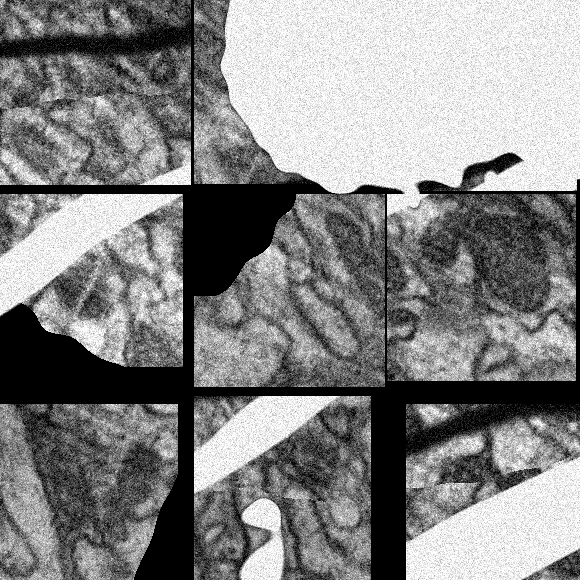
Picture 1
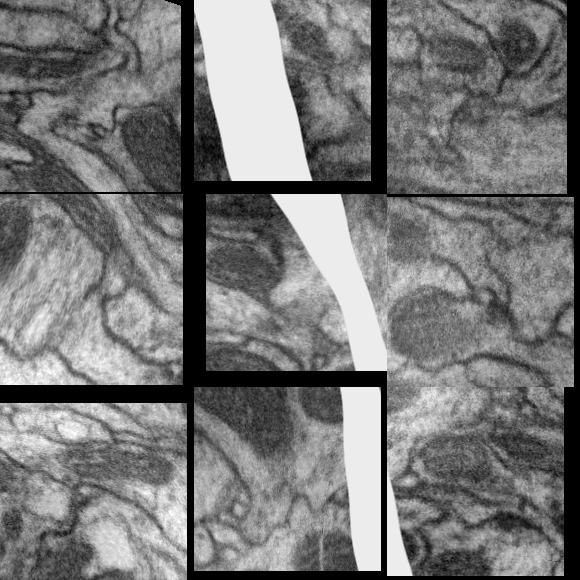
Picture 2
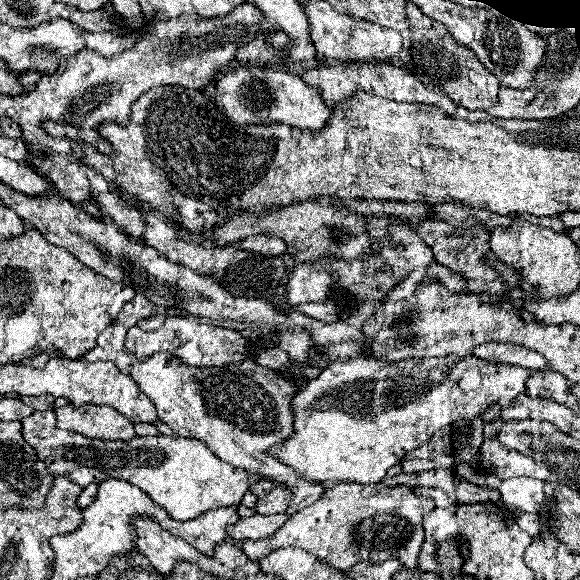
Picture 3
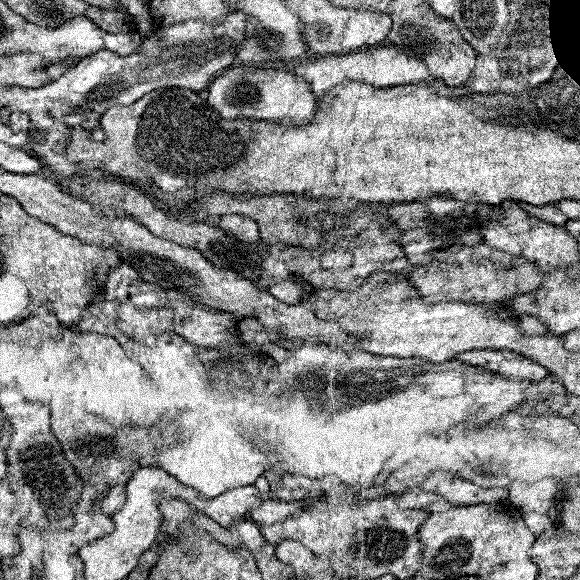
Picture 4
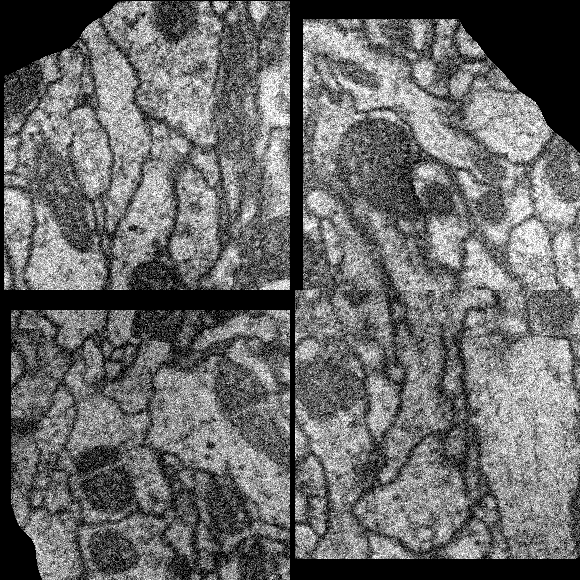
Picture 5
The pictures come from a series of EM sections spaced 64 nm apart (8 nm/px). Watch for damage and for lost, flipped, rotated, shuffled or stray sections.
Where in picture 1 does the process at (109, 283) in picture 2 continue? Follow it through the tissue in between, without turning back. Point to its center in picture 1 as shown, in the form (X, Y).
(223, 575)

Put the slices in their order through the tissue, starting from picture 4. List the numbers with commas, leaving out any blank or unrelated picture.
4, 3, 5, 2, 1

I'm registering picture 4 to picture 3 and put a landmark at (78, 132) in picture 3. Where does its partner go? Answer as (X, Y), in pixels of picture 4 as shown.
(83, 121)

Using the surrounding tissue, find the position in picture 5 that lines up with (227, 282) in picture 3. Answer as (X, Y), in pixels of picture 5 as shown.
(268, 228)

